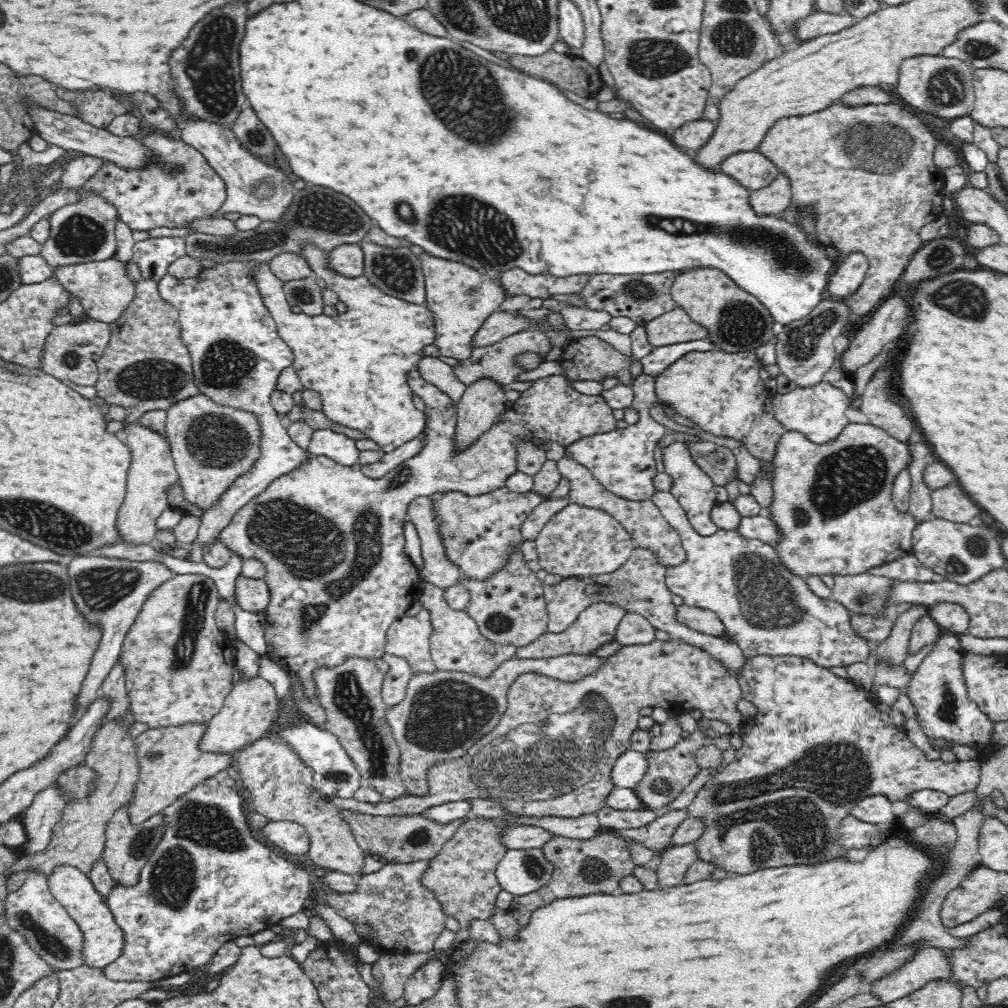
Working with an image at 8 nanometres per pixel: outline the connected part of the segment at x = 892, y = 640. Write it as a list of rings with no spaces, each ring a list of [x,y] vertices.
[[[911,603],[910,608],[898,616],[896,627],[890,636],[881,643],[873,643],[873,653],[878,659],[904,663],[910,646],[910,636],[914,626],[922,621],[929,612],[929,607],[922,603]]]

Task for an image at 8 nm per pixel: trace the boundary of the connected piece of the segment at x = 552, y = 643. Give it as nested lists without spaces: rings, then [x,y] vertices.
[[[598,601],[586,607],[578,619],[566,630],[554,633],[547,630],[538,636],[535,641],[519,646],[516,649],[515,657],[522,660],[548,659],[562,655],[586,655],[590,654],[599,644],[608,642],[615,638],[616,628],[627,610],[606,601]]]

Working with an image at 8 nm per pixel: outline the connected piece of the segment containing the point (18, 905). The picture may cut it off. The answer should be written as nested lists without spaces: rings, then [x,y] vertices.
[[[28,867],[25,870],[26,878],[20,888],[9,891],[3,900],[3,917],[7,927],[20,933],[28,946],[41,956],[54,971],[72,970],[84,964],[81,956],[83,934],[75,920],[58,902],[49,889],[47,876],[40,871]]]

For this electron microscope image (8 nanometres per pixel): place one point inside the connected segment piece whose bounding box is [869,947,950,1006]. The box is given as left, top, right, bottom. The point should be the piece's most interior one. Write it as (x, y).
(926, 964)

